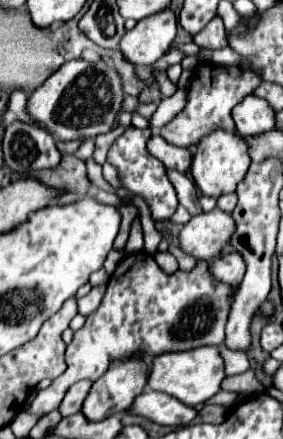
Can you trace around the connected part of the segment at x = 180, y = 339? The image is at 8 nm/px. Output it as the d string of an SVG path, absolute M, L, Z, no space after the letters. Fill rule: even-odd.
M146 252L126 254L108 280L106 294L88 318L86 324L74 332L66 350L68 370L58 376L50 388L40 390L26 410L44 416L60 406L66 390L78 380L96 382L108 370L108 360L122 360L124 356L146 354L158 356L164 352L192 350L198 346L218 346L224 342L224 326L230 314L230 286L216 282L208 274L208 264L198 262L192 272L164 274L154 256Z

